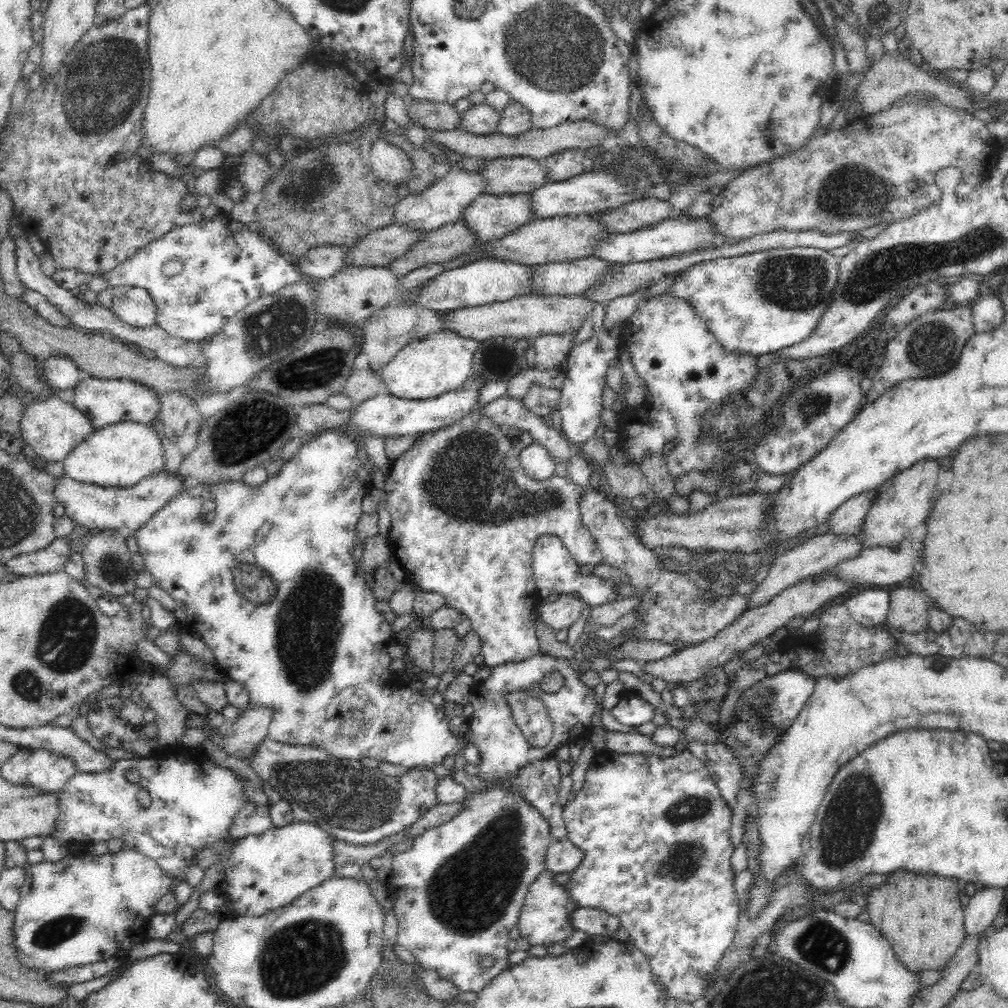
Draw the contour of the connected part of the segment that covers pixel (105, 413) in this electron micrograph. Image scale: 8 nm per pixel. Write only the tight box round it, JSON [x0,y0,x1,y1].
[70,375,160,430]

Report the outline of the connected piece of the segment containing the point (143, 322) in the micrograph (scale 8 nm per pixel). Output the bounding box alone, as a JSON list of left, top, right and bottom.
[111,287,157,328]

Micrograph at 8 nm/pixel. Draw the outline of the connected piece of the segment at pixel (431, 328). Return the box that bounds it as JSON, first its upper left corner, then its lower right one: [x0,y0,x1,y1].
[360,303,449,373]

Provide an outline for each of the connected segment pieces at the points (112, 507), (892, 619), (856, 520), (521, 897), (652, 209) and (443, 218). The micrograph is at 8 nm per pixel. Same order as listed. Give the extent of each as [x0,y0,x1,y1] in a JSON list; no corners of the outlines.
[[55,470,184,535],[886,586,929,634],[826,491,876,537],[389,654,597,993],[596,197,673,235],[394,168,488,232]]

